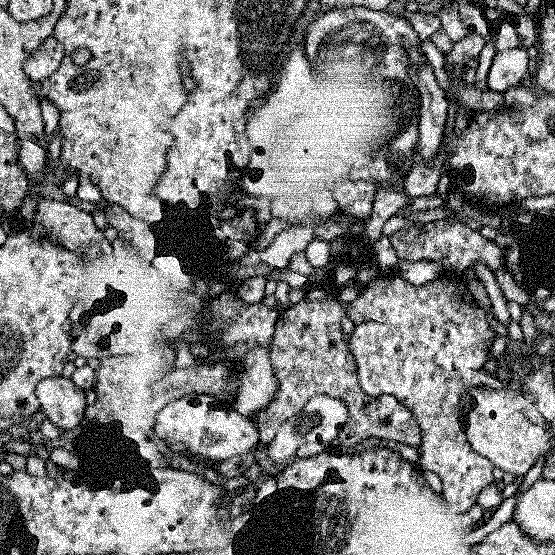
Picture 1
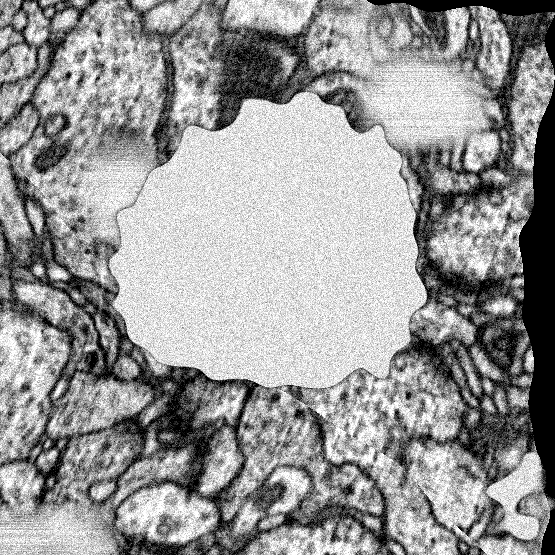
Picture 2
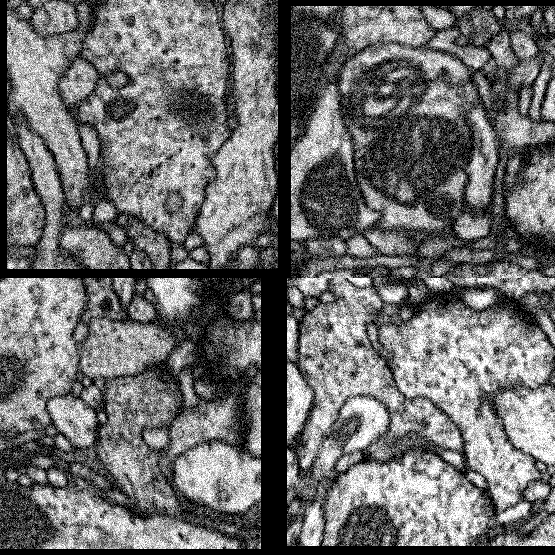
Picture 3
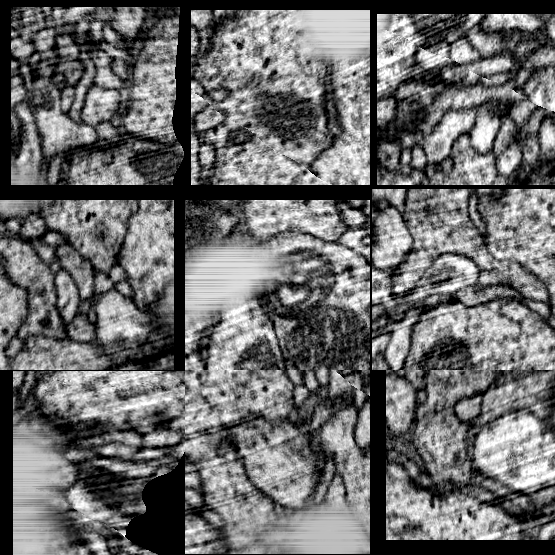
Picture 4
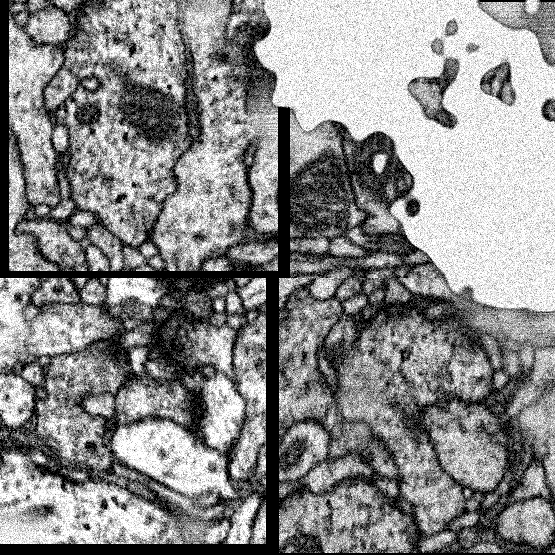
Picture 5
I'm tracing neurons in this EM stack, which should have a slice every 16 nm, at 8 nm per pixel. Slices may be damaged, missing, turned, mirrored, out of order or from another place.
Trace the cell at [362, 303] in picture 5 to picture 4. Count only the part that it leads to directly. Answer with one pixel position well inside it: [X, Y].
[507, 165]

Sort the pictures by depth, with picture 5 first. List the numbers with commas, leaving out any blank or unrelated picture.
5, 4, 3, 2, 1

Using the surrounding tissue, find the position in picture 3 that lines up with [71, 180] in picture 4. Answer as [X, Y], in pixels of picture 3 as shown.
[532, 180]

